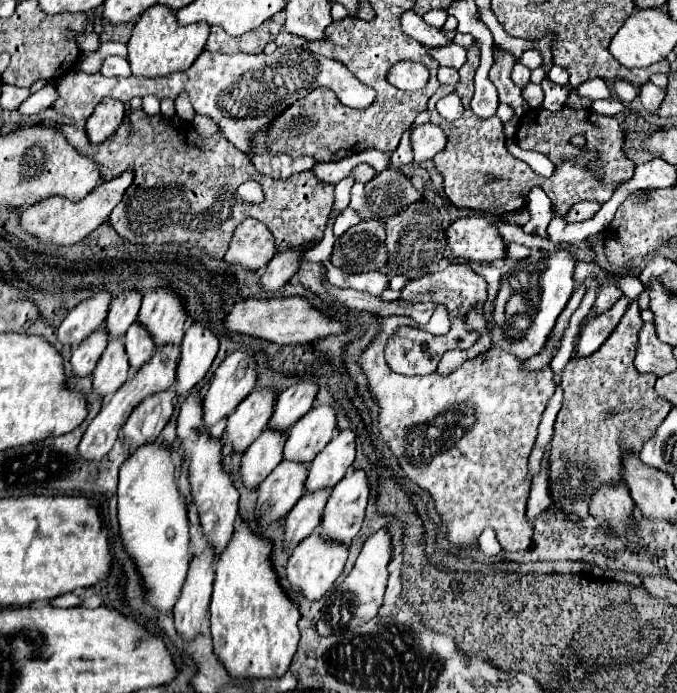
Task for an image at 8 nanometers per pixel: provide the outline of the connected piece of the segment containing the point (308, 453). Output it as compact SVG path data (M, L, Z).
M316 406L292 428L284 446L284 458L296 462L310 462L332 440L336 430L336 408Z

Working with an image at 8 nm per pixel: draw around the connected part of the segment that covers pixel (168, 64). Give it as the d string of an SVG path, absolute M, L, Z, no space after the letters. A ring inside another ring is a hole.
M164 4L152 6L148 12L144 12L138 22L132 28L132 36L128 40L128 62L134 76L168 76L178 70L186 70L192 66L192 62L198 58L198 54L204 50L204 44L208 40L210 26L190 24L180 26L176 20L176 12L166 8Z

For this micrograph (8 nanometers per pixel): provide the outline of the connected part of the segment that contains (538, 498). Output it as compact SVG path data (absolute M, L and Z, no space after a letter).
M544 456L540 472L532 480L532 490L530 490L530 498L528 498L528 520L530 520L530 524L538 516L536 512L544 512L550 504L552 504L552 498L550 498L550 466L548 466L548 458Z

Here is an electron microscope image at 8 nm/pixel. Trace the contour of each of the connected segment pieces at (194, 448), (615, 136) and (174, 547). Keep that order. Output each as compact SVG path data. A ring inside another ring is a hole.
M192 392L192 394L188 394L188 398L180 406L178 440L184 444L186 456L190 460L190 470L188 470L190 492L192 492L192 498L196 500L196 504L198 504L198 514L200 514L200 522L202 522L202 528L204 528L204 536L212 544L214 552L220 554L226 548L228 538L234 532L234 522L238 518L238 498L240 498L240 494L238 494L238 488L234 486L232 474L224 466L222 440L212 438L210 432L206 430L206 426L204 428L202 426L204 426L202 396L200 396L200 392Z
M564 106L558 112L550 112L544 108L532 108L528 112L528 116L520 118L520 126L516 130L516 142L520 148L524 150L536 150L546 154L554 164L558 164L564 158L572 158L576 156L582 164L586 162L594 162L598 152L600 152L600 160L596 170L600 174L604 174L604 182L627 182L634 175L635 165L628 159L623 151L625 135L623 134L618 121L612 116L603 116L592 112L592 110L572 110L568 106ZM574 134L584 134L586 136L586 152L580 152L576 148L570 146L570 138Z
M152 442L136 448L124 460L118 484L118 520L124 548L144 578L148 602L162 612L170 612L180 596L190 564L190 522L186 502L176 486L176 466L170 446Z

